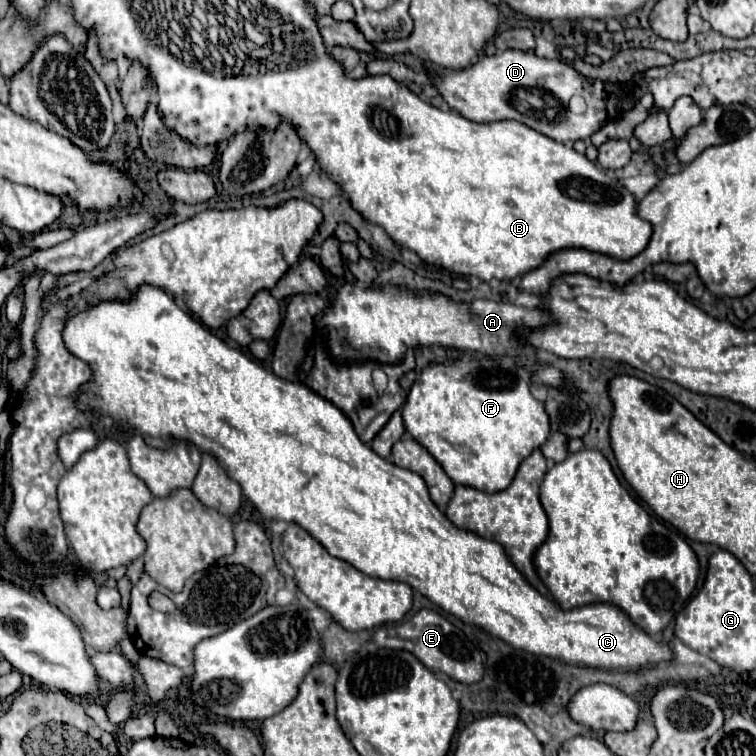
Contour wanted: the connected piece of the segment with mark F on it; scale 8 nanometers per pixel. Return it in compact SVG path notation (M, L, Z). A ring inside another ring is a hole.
M465 354L465 356L457 358L451 366L447 366L447 364L427 366L427 368L421 372L419 380L413 384L413 388L411 388L409 396L407 396L407 402L405 402L405 406L403 406L401 412L403 412L403 422L405 422L407 432L409 432L419 444L423 444L423 446L429 450L429 454L435 456L435 460L443 466L443 470L447 472L447 476L449 476L455 484L473 486L473 488L483 490L483 492L505 490L505 486L509 486L509 482L513 480L513 474L517 472L517 466L523 462L523 458L527 458L535 448L543 446L545 440L547 440L549 434L551 434L549 416L547 416L547 412L545 412L543 402L539 402L539 400L533 398L533 394L531 394L531 390L529 390L529 378L523 376L521 372L517 372L517 368L511 364L511 360L509 360L509 364L507 364L505 358L499 360L499 358L489 358L489 356L469 356L469 354Z

